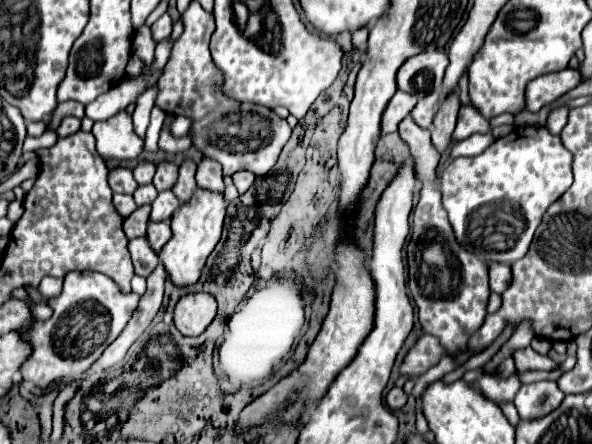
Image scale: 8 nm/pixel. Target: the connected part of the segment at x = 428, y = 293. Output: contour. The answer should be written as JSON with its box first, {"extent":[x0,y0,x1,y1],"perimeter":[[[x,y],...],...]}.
{"extent":[399,116,487,350],"perimeter":[[[411,116],[399,124],[401,140],[411,148],[415,170],[421,182],[421,198],[413,212],[413,228],[407,244],[409,262],[409,290],[419,308],[419,322],[425,332],[437,336],[447,350],[457,350],[467,344],[471,330],[483,324],[487,314],[487,264],[465,252],[453,236],[447,220],[447,212],[441,206],[441,194],[435,188],[435,168],[439,164],[439,152],[431,144],[431,134],[417,126]]]}

